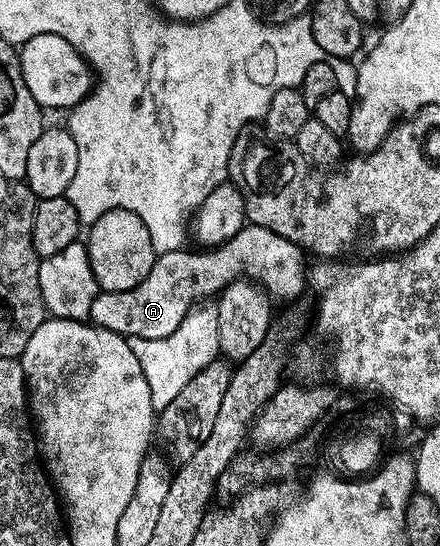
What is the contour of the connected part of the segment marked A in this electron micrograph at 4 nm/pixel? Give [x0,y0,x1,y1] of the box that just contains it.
[88,279,193,340]

